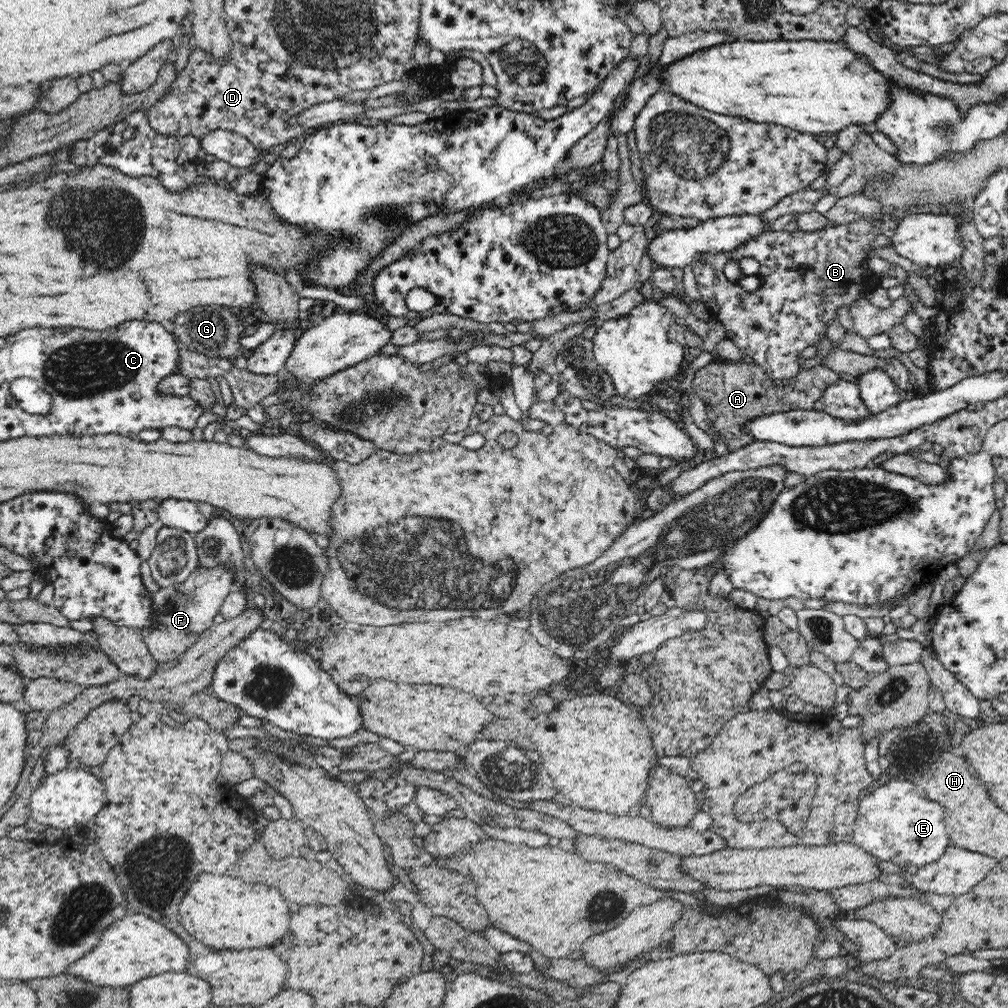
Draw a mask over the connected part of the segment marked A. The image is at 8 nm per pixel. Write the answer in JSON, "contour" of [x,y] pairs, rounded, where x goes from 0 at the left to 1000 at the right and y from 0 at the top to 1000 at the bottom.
{"contour":[[[710,355],[688,369],[686,386],[692,395],[703,399],[702,415],[706,423],[718,433],[723,448],[728,448],[748,438],[744,432],[738,430],[736,421],[754,413],[791,406],[808,406],[810,397],[814,397],[817,388],[833,377],[835,372],[821,365],[818,360],[814,360],[806,365],[796,365],[790,373],[790,379],[786,375],[782,383],[771,383],[770,378],[765,376],[751,360],[742,361],[734,357],[722,358]]]}

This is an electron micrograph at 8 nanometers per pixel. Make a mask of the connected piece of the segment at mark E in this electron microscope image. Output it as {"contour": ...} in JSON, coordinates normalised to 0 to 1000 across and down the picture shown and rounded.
{"contour":[[[885,774],[859,789],[852,797],[846,835],[873,853],[892,859],[914,860],[933,851],[942,837],[937,802],[933,797],[915,792],[905,776]]]}

